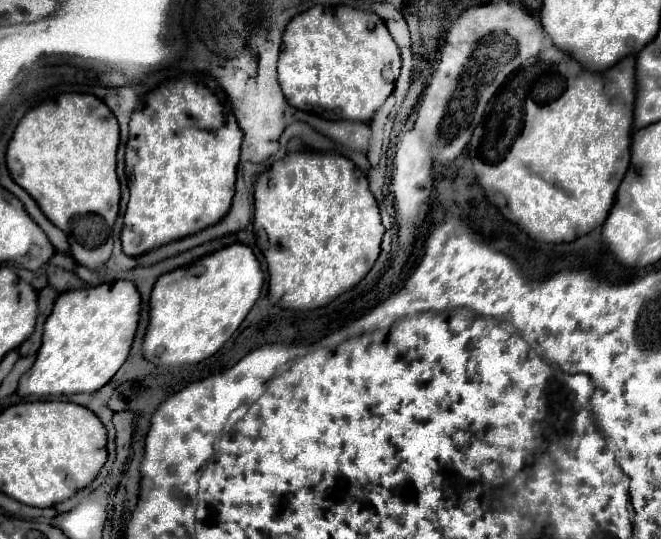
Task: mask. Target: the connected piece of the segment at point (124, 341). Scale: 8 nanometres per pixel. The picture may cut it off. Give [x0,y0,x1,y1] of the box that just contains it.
[16,280,140,400]

